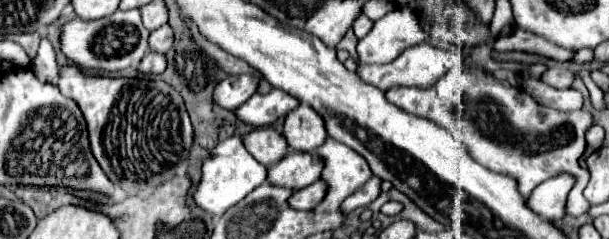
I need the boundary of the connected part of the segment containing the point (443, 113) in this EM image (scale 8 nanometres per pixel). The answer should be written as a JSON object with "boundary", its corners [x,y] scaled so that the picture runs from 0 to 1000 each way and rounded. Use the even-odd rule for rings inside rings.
{"boundary":[[[775,280],[736,297],[709,372],[647,364],[644,381],[634,381],[634,414],[644,439],[729,523],[729,540],[736,540],[739,565],[768,623],[782,682],[801,699],[811,724],[847,749],[857,824],[867,824],[883,766],[916,724],[939,724],[946,766],[929,841],[929,900],[949,908],[969,866],[956,816],[959,782],[966,774],[966,715],[949,690],[949,665],[962,623],[959,565],[972,523],[972,481],[962,464],[903,456],[880,431],[874,406],[864,406],[867,389],[834,347],[821,347],[808,314]],[[801,456],[805,523],[795,506],[795,473],[801,473]]]}

